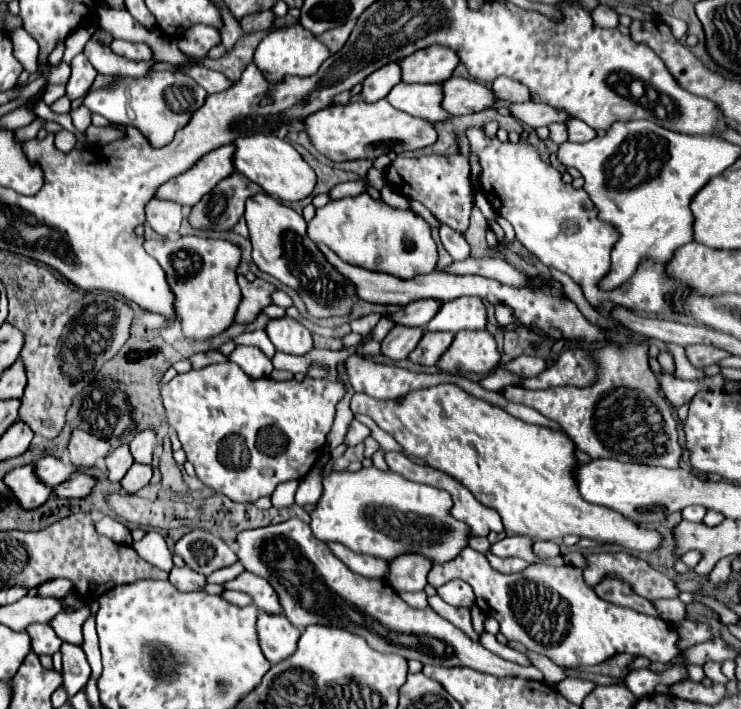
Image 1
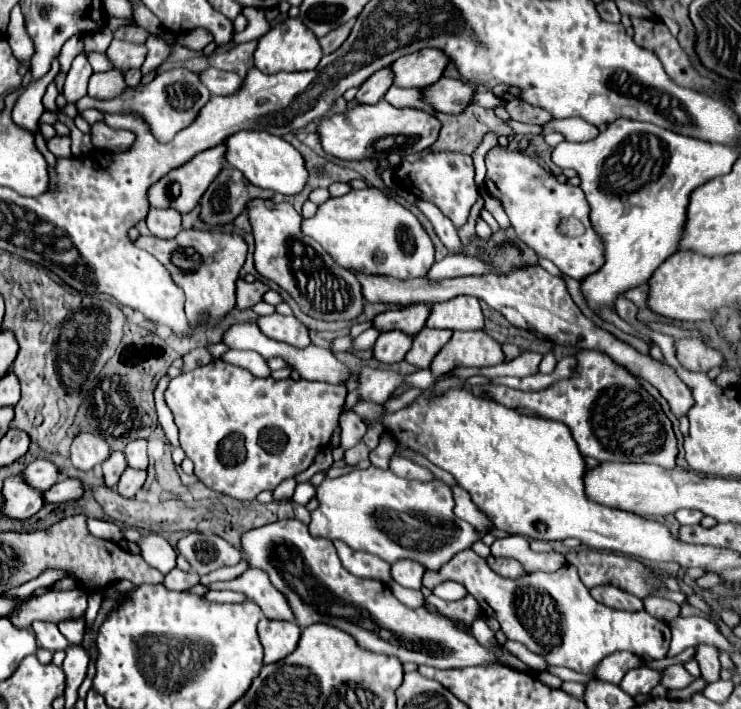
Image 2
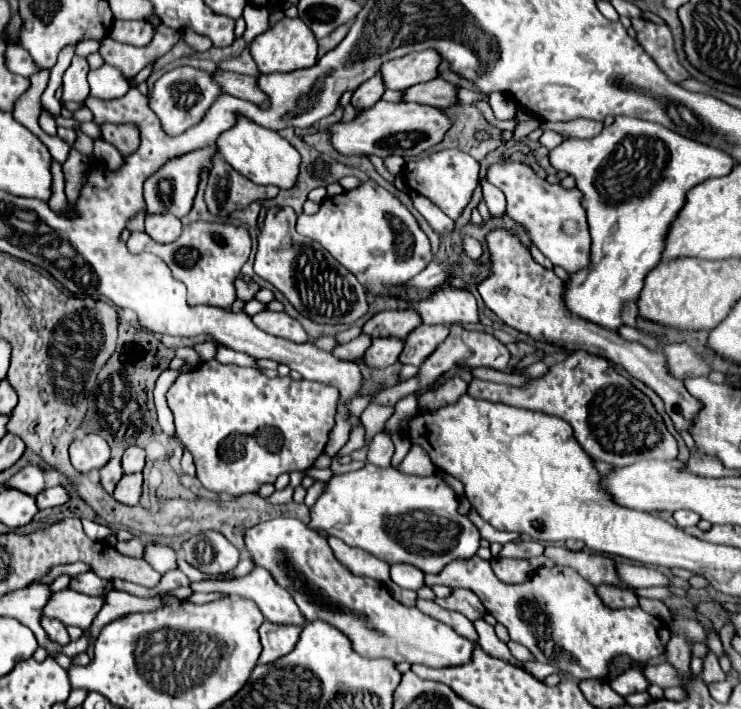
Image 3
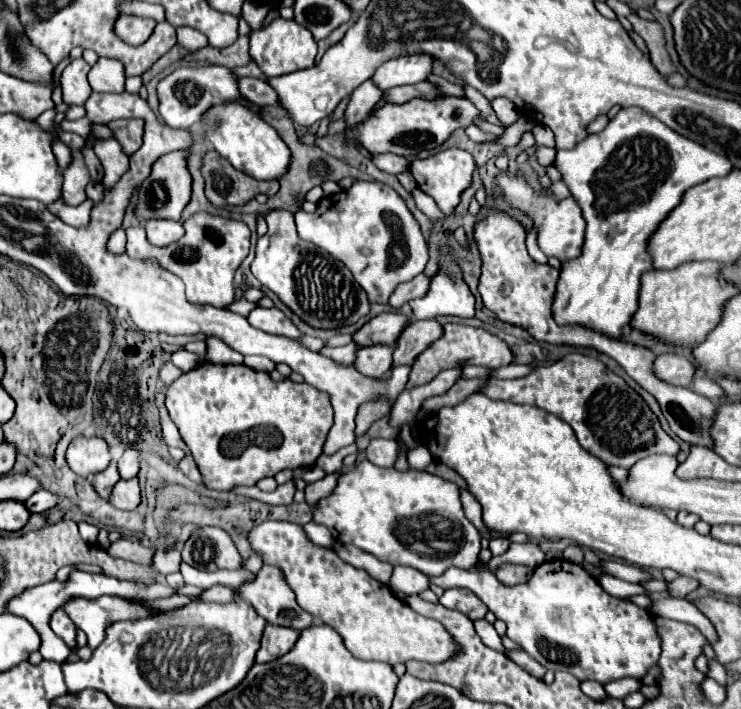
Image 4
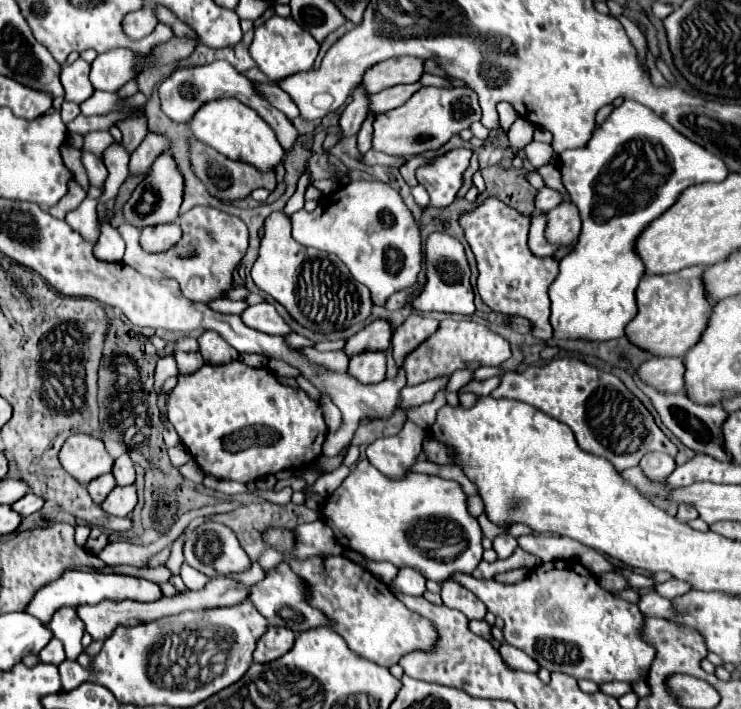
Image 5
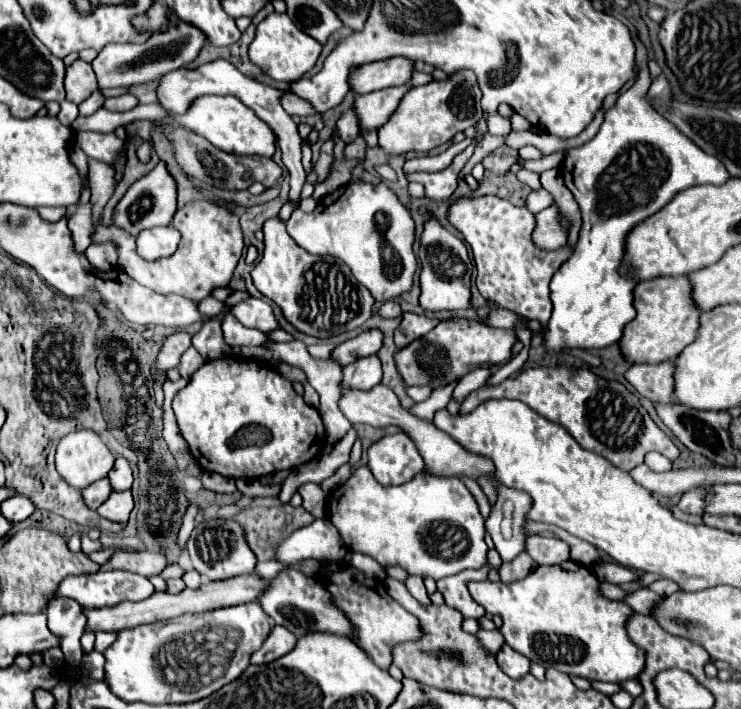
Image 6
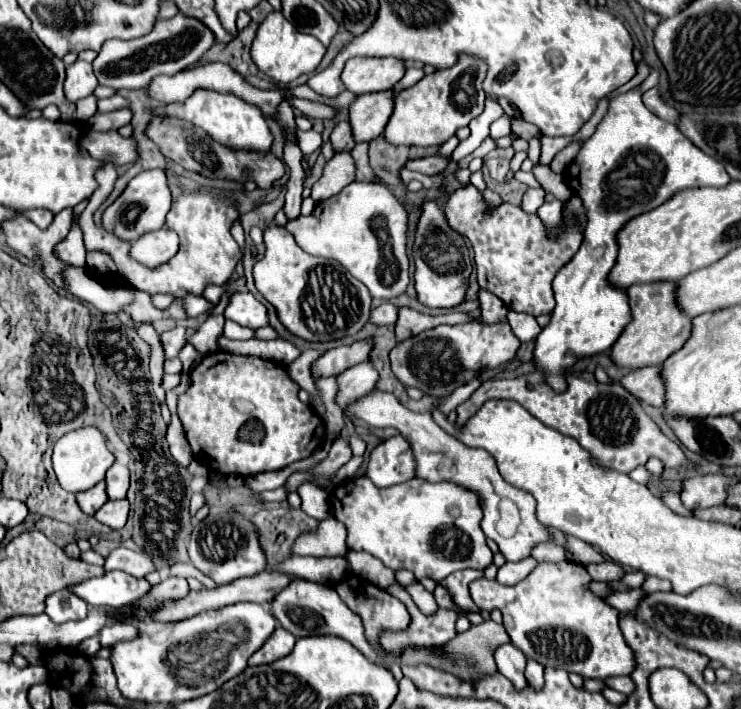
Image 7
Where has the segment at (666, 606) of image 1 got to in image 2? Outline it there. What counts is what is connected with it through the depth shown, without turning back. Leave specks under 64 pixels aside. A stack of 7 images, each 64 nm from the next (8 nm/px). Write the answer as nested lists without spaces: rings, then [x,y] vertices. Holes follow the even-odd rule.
[[[644,598],[644,610],[648,614],[652,614],[654,618],[660,618],[664,622],[670,622],[678,616],[678,610],[680,606],[676,602],[670,602],[670,600],[664,600],[664,598]]]

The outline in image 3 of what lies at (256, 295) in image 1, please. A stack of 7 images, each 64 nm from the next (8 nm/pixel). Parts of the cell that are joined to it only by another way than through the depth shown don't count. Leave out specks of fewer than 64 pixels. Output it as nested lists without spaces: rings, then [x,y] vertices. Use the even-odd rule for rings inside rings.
[[[236,280],[236,294],[242,302],[248,302],[254,298],[254,294],[260,290],[256,282],[246,282],[246,280]]]

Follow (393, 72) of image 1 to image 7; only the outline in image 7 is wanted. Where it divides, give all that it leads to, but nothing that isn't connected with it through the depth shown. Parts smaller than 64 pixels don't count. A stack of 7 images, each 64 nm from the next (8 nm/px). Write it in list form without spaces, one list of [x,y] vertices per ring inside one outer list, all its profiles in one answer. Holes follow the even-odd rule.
[[[340,122],[332,136],[330,136],[330,142],[332,142],[332,148],[334,152],[350,152],[354,148],[354,140],[352,140],[352,130],[350,130],[350,124],[348,122]]]

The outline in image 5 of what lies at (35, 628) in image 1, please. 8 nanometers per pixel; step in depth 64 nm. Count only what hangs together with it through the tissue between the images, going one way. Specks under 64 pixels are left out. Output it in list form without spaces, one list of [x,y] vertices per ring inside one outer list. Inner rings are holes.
[[[62,606],[54,612],[48,628],[52,634],[64,644],[64,652],[68,660],[76,660],[84,648],[80,644],[84,634],[84,622],[78,618],[74,606]]]

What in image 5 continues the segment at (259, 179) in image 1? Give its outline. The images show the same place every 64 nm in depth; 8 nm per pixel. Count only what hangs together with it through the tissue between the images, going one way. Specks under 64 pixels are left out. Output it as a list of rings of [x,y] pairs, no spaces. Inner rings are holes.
[[[220,98],[220,100],[210,100],[202,104],[186,124],[198,140],[212,146],[220,154],[232,160],[254,164],[264,172],[276,168],[276,164],[284,158],[284,150],[280,148],[272,128],[264,120],[260,120],[260,116],[252,108],[248,108],[236,98]]]

